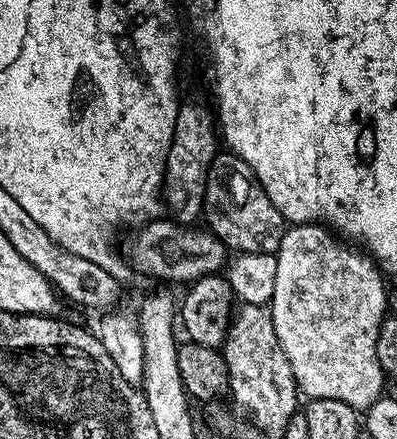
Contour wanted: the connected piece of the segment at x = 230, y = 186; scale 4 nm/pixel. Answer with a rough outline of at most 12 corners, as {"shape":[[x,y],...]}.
{"shape":[[237,159],[201,216],[235,254],[277,254],[288,222]]}

